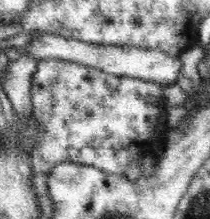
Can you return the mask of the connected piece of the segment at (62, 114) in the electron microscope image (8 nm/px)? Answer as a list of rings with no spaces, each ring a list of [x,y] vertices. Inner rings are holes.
[[[46,59],[39,60],[35,68],[35,73],[33,74],[32,86],[32,113],[37,118],[37,124],[39,124],[39,133],[35,135],[35,149],[31,153],[31,170],[34,173],[49,173],[58,164],[62,162],[71,162],[75,164],[81,164],[85,166],[91,166],[93,168],[98,168],[107,172],[110,175],[126,175],[127,167],[131,165],[142,165],[143,173],[141,176],[149,177],[155,170],[157,165],[151,168],[143,168],[143,159],[158,159],[162,155],[162,149],[164,148],[165,140],[163,138],[164,133],[167,131],[168,127],[165,124],[165,120],[162,118],[164,111],[167,109],[167,104],[163,97],[163,87],[155,82],[143,81],[141,79],[133,77],[121,77],[107,74],[97,68],[81,65],[71,61],[58,60],[58,59]]]

